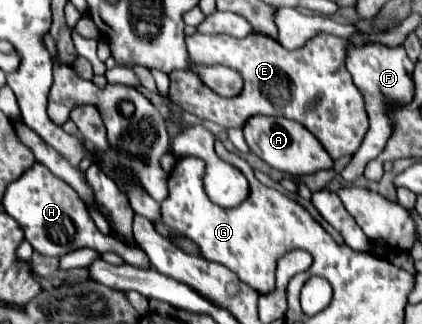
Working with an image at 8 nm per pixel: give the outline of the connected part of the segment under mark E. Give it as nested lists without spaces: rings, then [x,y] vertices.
[[[195,33],[185,39],[193,65],[227,65],[243,77],[243,91],[237,97],[219,97],[191,69],[171,71],[169,99],[183,111],[209,119],[225,129],[241,127],[251,115],[275,115],[303,123],[327,149],[333,159],[353,155],[369,127],[365,99],[345,69],[347,43],[335,35],[317,35],[299,49],[285,49],[275,39],[249,33],[243,39],[233,35]]]

